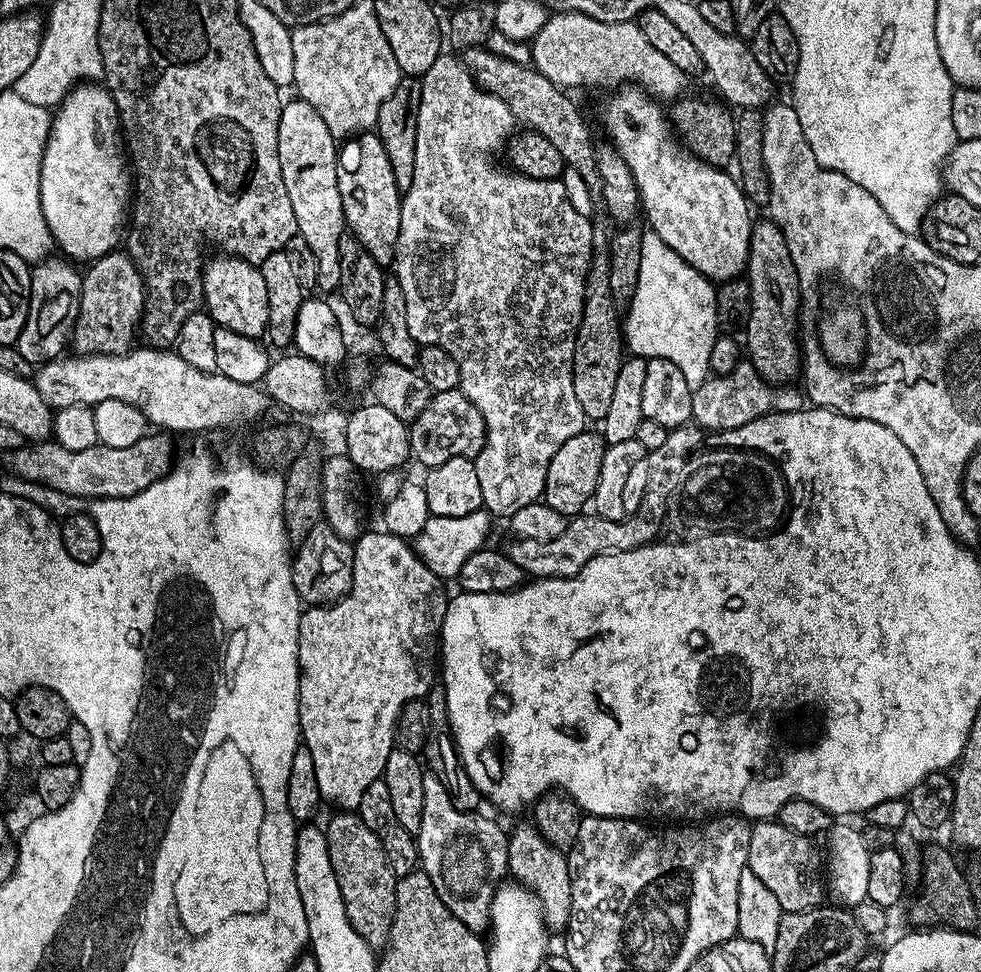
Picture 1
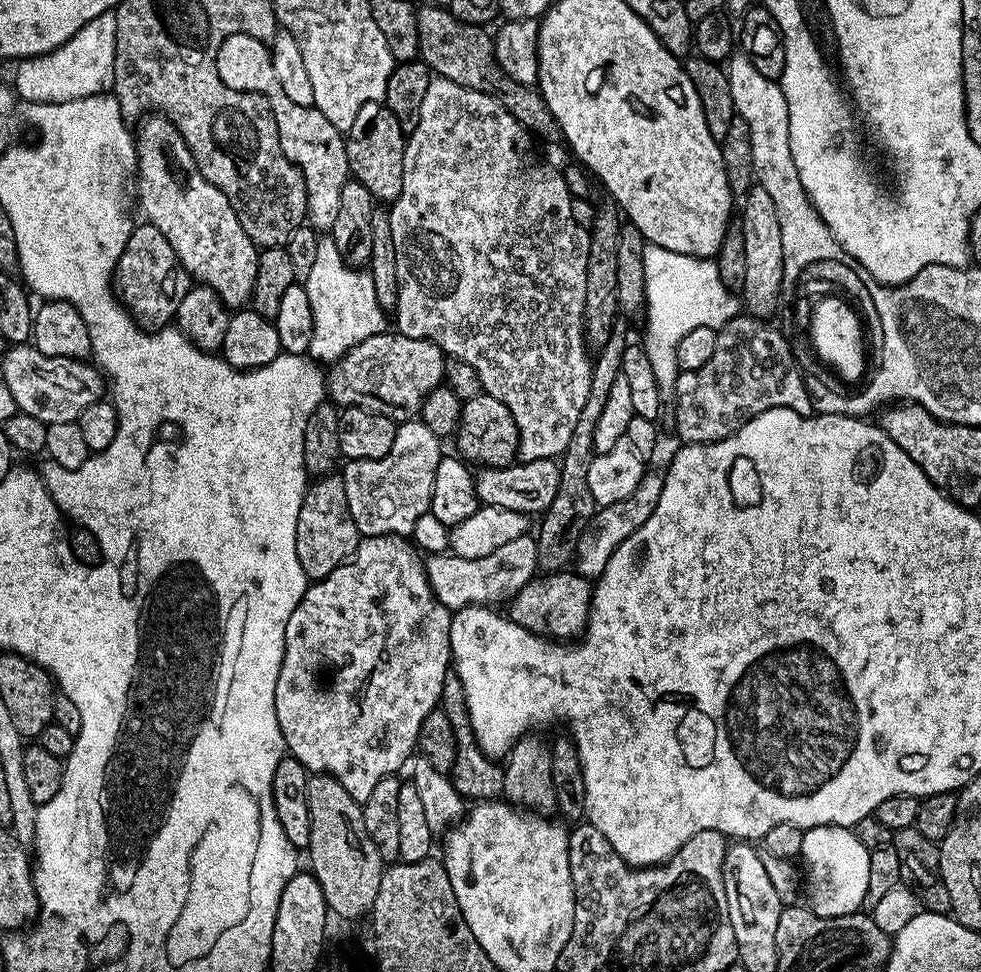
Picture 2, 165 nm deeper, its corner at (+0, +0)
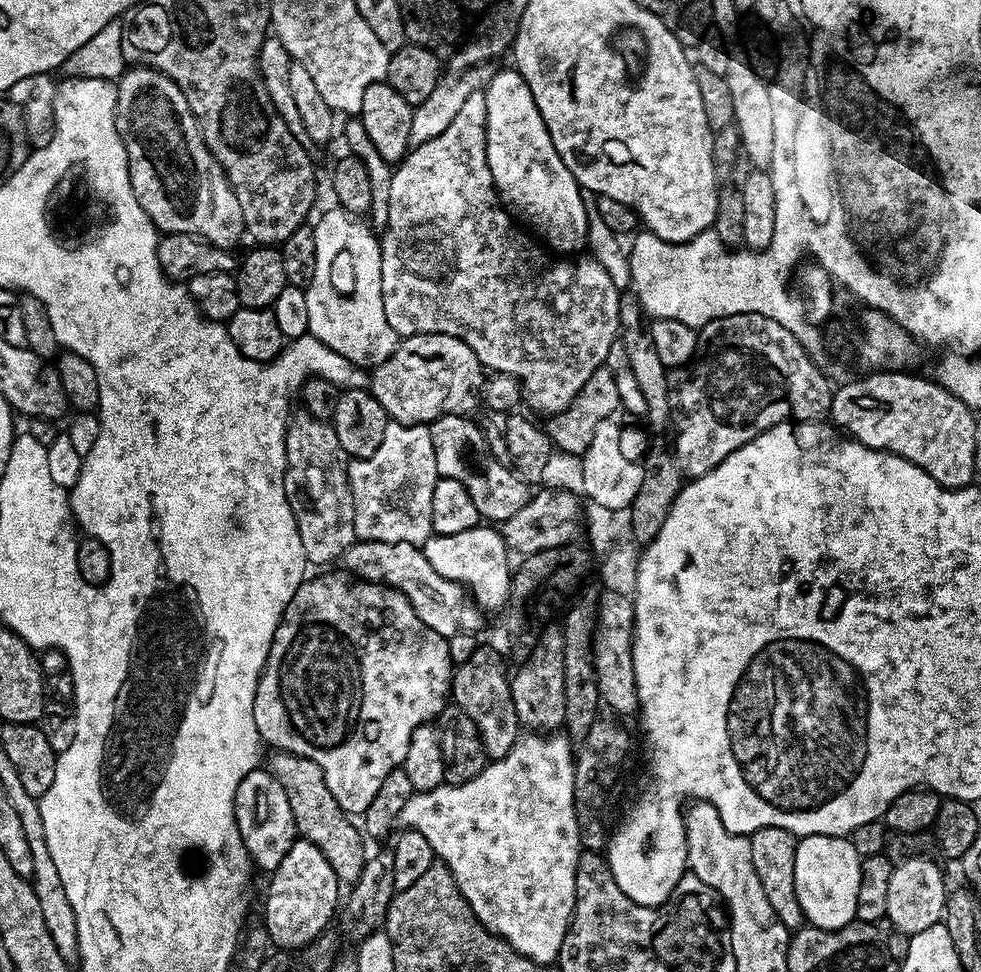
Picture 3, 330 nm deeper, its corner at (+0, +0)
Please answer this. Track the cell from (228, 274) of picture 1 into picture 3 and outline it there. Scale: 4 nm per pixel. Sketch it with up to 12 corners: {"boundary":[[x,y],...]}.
{"boundary":[[115,81],[134,198],[161,233],[235,249],[242,206],[182,90]]}

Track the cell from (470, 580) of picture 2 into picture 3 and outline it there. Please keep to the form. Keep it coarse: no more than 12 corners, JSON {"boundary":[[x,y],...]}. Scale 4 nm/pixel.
{"boundary":[[362,540],[342,564],[398,589],[445,638],[480,628],[463,584],[438,574],[423,547]]}

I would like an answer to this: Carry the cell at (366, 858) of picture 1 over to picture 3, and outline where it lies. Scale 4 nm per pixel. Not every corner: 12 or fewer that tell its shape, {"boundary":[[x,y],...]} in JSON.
{"boundary":[[282,751],[268,768],[297,833],[352,886],[368,857],[313,759]]}

